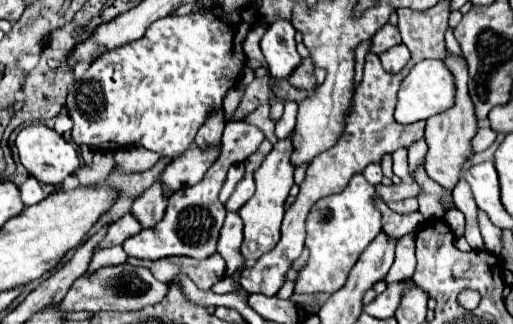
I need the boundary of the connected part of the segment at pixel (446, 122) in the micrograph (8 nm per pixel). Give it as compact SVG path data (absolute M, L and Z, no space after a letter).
M447 51L443 63L449 67L449 71L455 77L457 93L455 93L455 103L451 109L447 109L447 113L439 113L437 117L429 117L429 121L427 121L425 139L427 139L429 151L425 157L425 169L433 181L437 181L439 185L443 185L447 189L453 189L461 177L461 165L473 153L469 141L477 133L477 119L475 119L473 103L467 93L467 61L461 55L453 55Z

